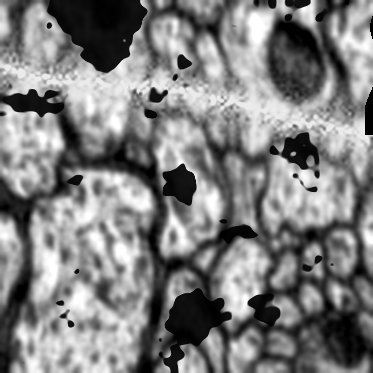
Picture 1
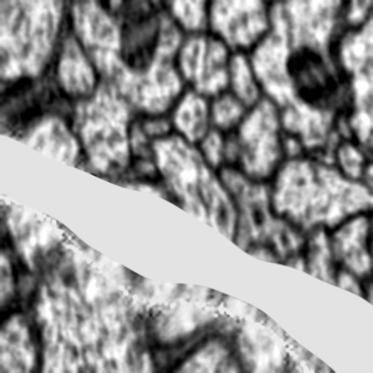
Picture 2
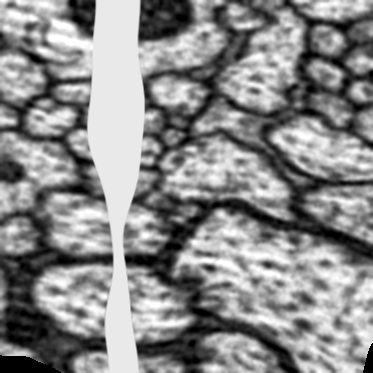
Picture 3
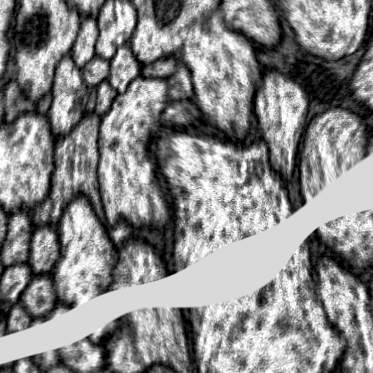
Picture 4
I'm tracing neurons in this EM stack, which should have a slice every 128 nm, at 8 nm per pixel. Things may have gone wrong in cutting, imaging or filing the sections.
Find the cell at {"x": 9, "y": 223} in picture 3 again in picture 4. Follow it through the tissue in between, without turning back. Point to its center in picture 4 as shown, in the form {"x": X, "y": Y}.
{"x": 249, "y": 14}

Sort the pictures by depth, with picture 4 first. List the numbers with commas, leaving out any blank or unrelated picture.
4, 2, 1, 3

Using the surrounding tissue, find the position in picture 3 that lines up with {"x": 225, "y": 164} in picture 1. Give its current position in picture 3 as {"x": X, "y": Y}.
{"x": 200, "y": 132}

